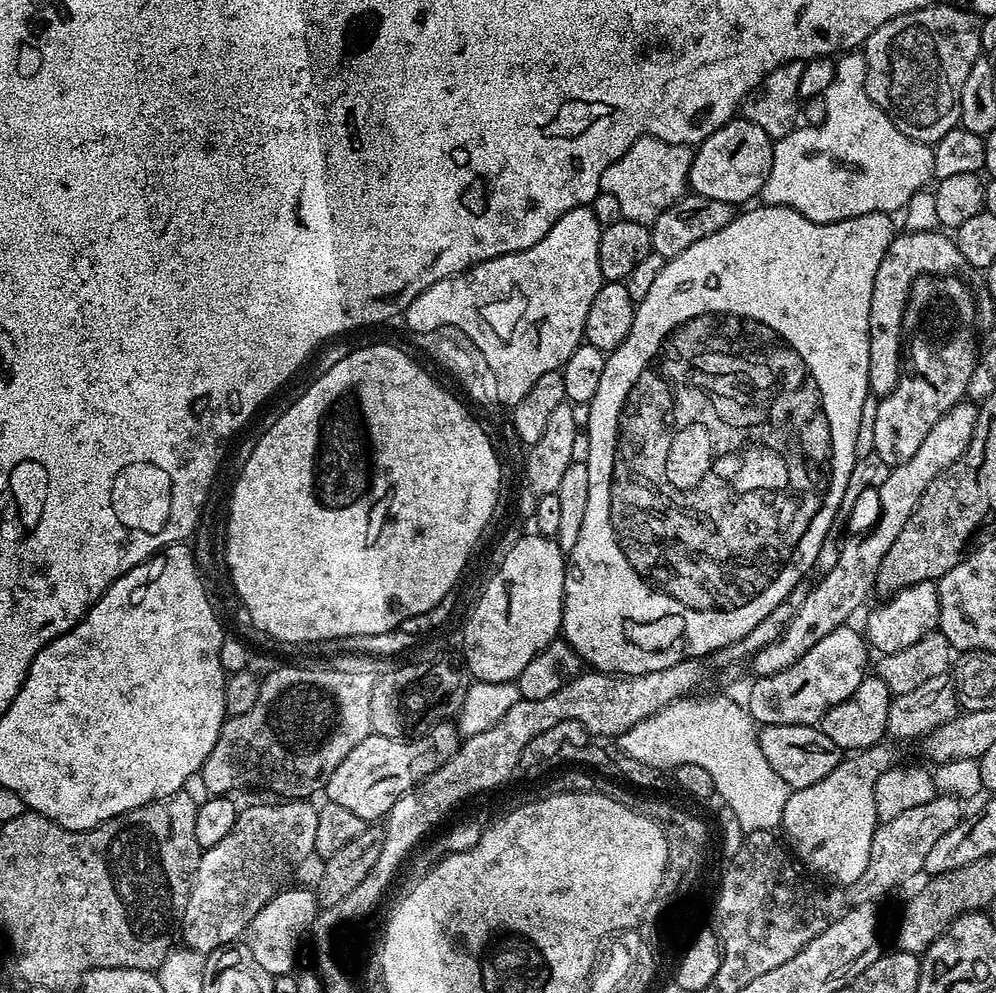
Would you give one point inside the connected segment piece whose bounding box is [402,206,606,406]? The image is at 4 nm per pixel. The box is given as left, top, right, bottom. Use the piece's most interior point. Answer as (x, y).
(526, 311)

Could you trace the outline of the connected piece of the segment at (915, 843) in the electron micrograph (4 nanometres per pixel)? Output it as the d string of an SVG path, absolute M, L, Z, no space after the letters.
M937 795L923 806L913 806L905 810L899 818L890 818L877 823L872 833L870 846L870 862L866 866L866 874L858 878L858 882L850 885L853 901L856 904L872 904L880 900L891 888L899 886L903 880L924 872L926 853L934 847L934 842L946 834L946 830L954 830L954 826L962 818L961 801L955 796Z

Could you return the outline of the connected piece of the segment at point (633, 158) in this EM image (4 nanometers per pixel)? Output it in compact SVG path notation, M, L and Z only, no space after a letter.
M656 136L636 140L618 162L606 166L600 179L600 191L614 194L623 219L652 225L670 206L683 200L689 191L688 175L692 165L693 149L686 144L671 144Z

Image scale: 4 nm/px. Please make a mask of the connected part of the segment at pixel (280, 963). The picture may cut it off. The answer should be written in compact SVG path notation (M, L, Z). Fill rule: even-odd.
M285 887L274 899L266 902L250 922L246 933L246 943L250 954L258 961L258 966L272 977L287 976L296 964L296 955L300 952L300 943L304 935L308 936L318 915L316 893L311 887Z

